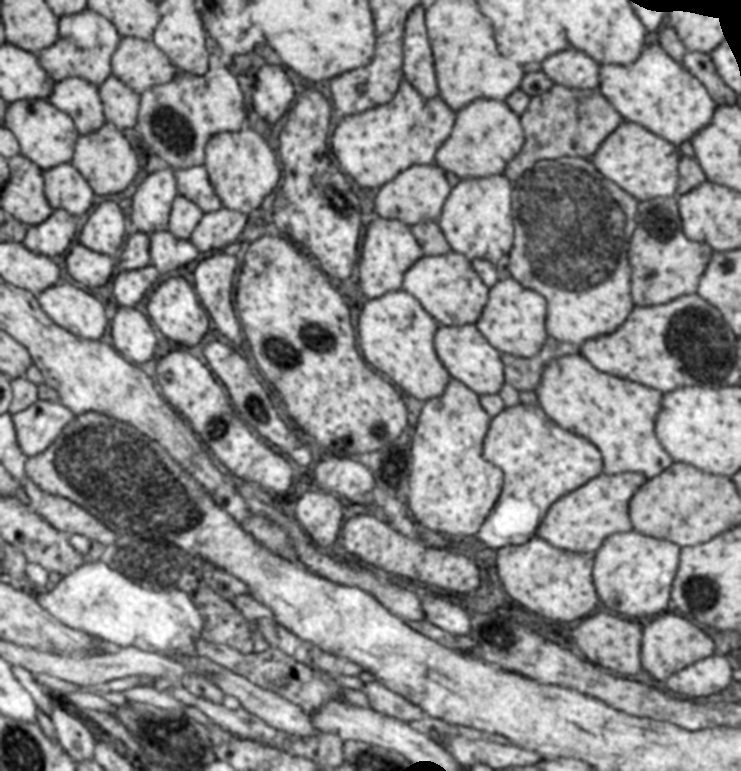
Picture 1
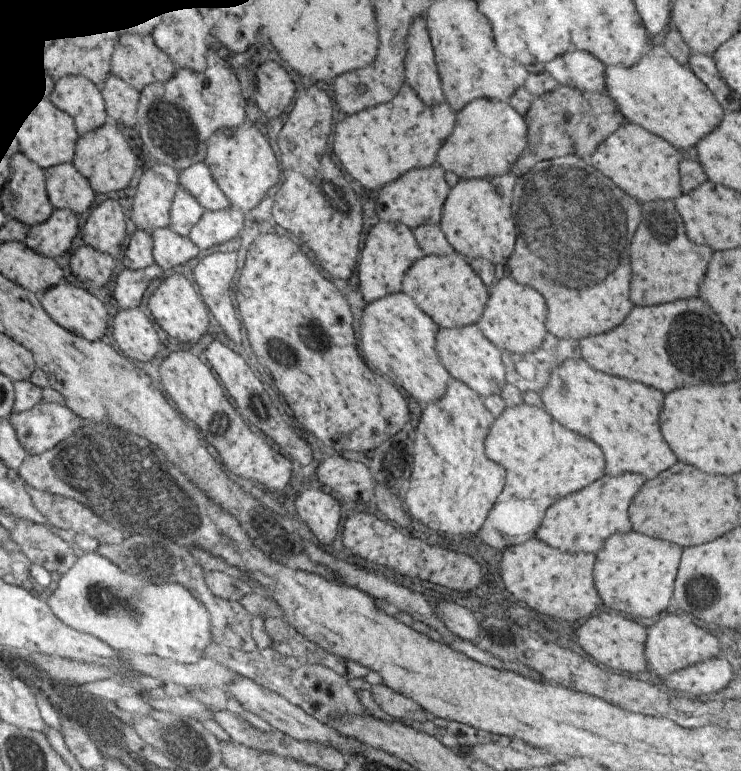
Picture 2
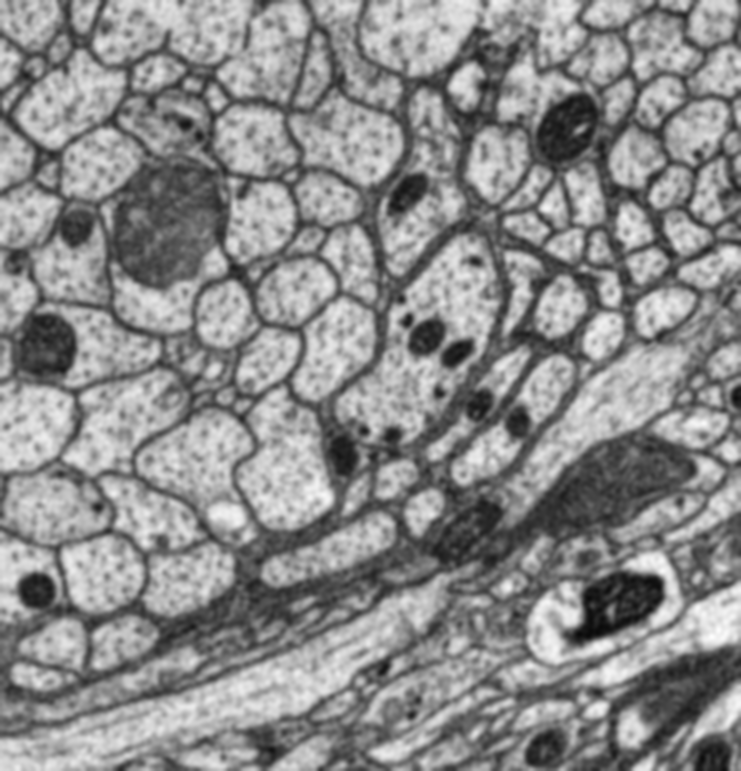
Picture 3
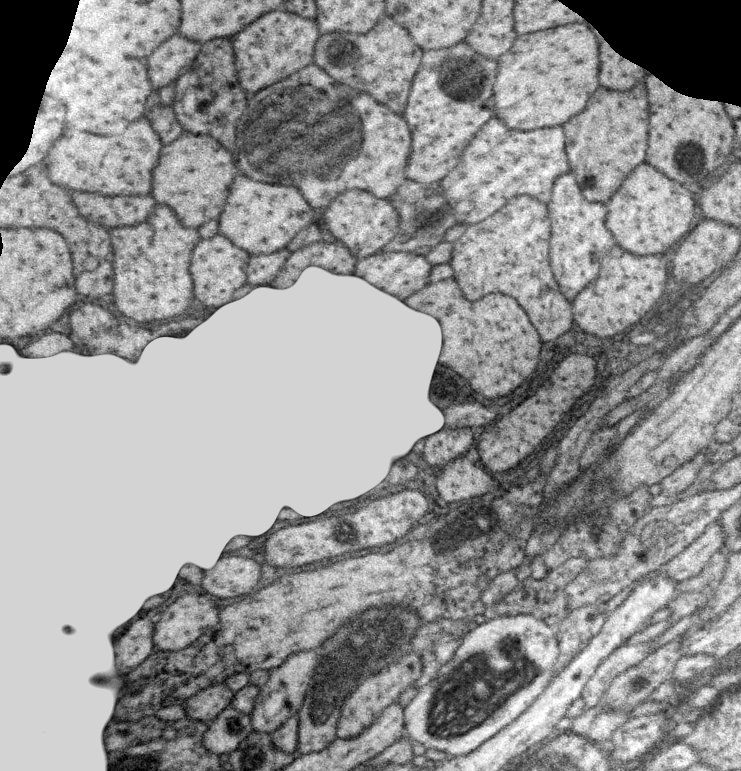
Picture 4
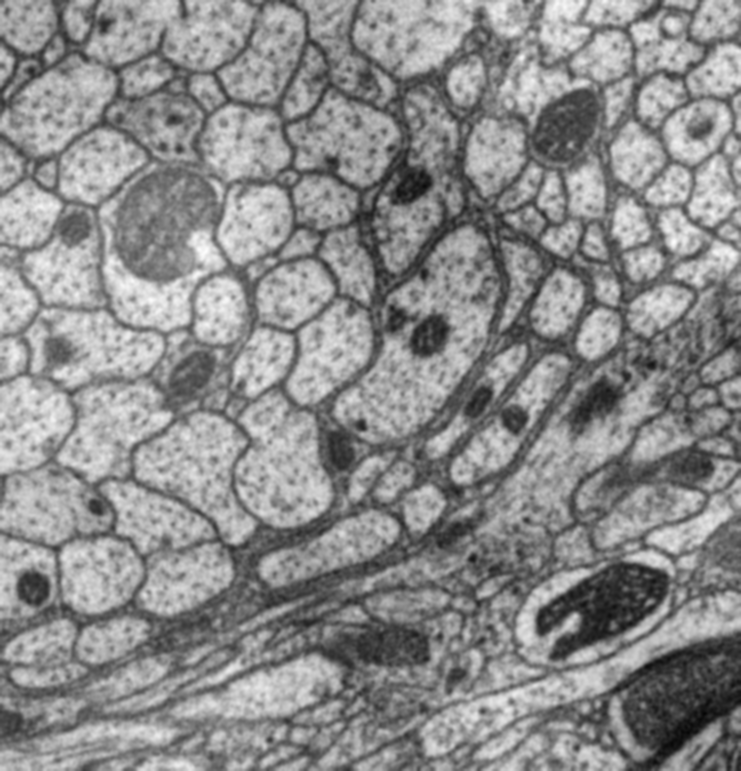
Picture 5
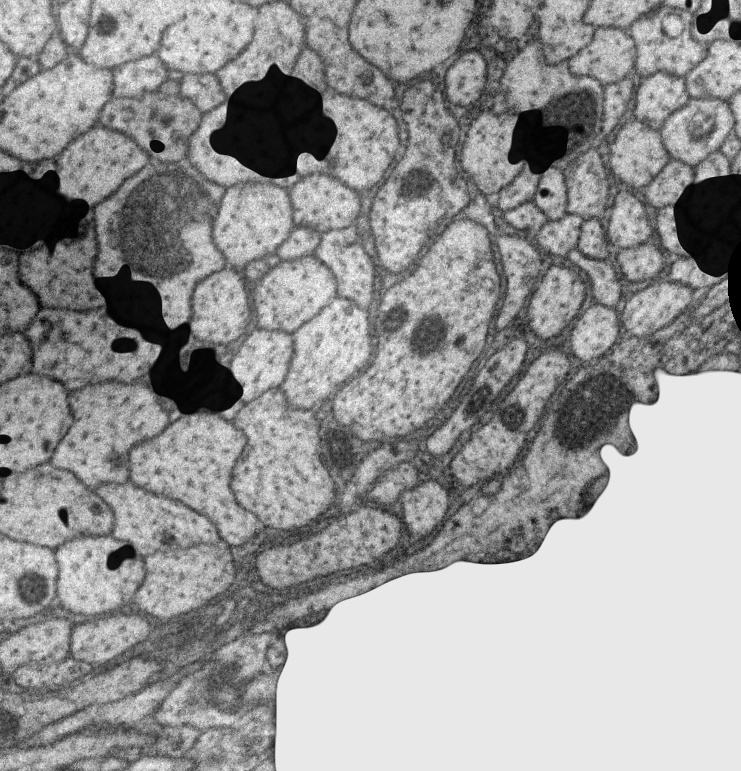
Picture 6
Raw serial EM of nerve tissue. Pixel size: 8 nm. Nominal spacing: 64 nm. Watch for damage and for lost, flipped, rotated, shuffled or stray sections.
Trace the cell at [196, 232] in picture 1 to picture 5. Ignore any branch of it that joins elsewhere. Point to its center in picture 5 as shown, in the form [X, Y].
[529, 222]

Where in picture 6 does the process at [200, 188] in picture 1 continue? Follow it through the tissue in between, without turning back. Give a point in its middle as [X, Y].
[522, 190]

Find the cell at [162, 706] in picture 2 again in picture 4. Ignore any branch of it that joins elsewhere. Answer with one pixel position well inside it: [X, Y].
[621, 660]

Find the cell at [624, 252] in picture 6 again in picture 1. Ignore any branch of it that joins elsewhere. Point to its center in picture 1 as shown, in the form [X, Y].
[92, 269]

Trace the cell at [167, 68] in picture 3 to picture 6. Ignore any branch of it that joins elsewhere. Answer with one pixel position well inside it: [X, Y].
[135, 79]

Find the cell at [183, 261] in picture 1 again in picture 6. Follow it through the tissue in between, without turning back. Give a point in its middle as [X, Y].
[557, 238]

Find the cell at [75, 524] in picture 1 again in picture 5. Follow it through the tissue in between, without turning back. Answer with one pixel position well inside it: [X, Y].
[650, 505]

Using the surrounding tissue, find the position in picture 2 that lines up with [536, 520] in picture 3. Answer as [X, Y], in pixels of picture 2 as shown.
[204, 520]

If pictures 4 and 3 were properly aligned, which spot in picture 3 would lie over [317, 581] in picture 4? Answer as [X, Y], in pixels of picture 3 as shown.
[571, 415]

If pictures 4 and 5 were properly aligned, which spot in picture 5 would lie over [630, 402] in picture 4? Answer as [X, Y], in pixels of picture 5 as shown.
[282, 631]

